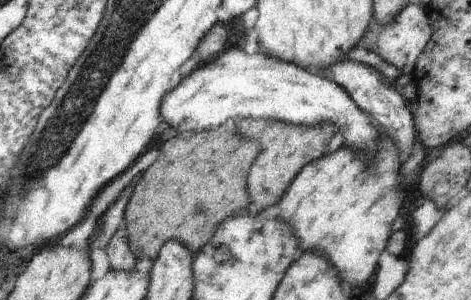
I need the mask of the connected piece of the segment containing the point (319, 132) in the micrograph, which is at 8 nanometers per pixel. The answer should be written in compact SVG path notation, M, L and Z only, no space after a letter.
M237 118L235 124L243 136L255 139L262 144L260 155L253 163L248 178L253 209L257 211L279 204L288 191L289 183L296 178L305 165L328 153L328 144L336 132L331 123L305 127L273 119Z

